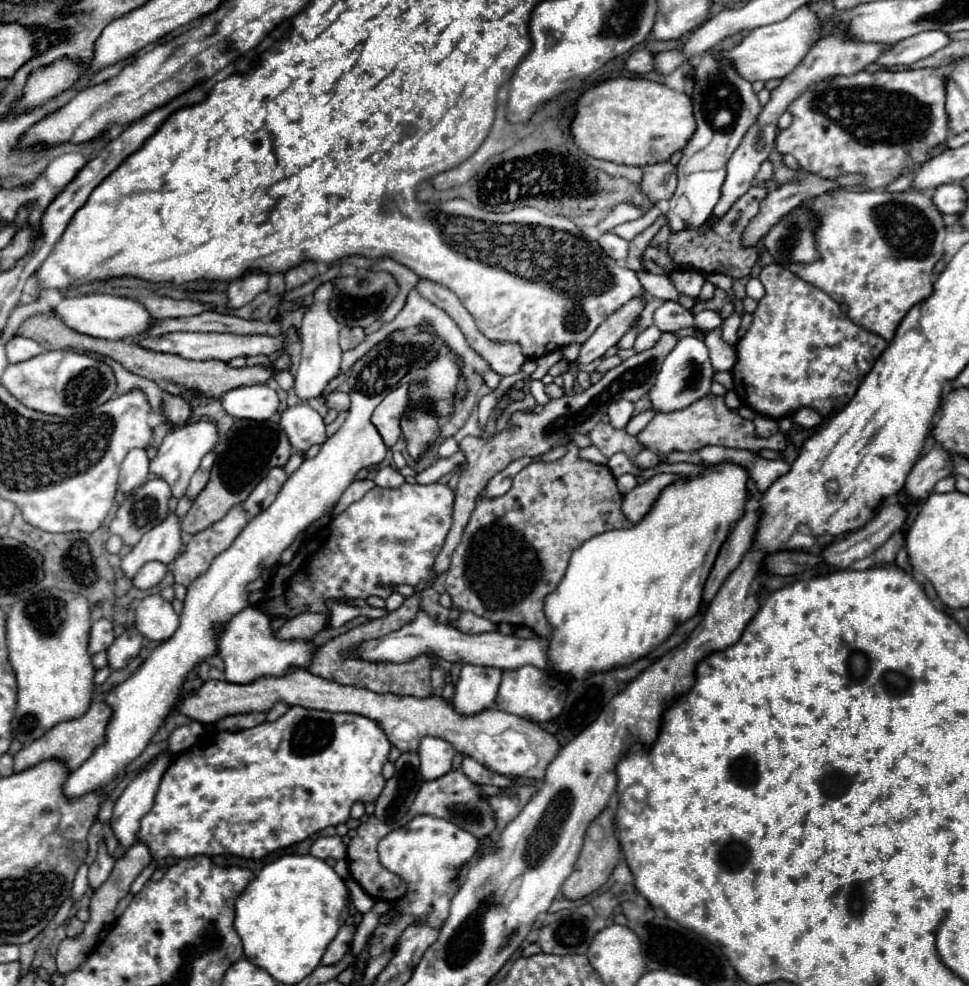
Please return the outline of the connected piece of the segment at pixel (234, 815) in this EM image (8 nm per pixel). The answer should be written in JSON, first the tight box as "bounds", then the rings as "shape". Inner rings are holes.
{"bounds":[138,705,392,859],"shape":[[[300,705],[290,707],[276,721],[264,721],[252,729],[242,729],[242,731],[234,731],[234,733],[232,731],[218,731],[214,737],[214,743],[210,743],[204,749],[190,749],[190,751],[180,753],[172,761],[172,767],[166,769],[160,789],[154,799],[154,807],[140,821],[138,841],[150,849],[154,859],[164,859],[164,857],[184,859],[184,857],[194,857],[194,855],[210,855],[210,857],[212,855],[238,855],[238,857],[246,857],[246,859],[262,859],[264,855],[284,849],[284,847],[290,847],[294,843],[300,843],[326,827],[336,827],[340,823],[346,823],[352,803],[356,803],[356,801],[374,803],[386,783],[386,779],[382,777],[382,765],[388,761],[390,747],[392,745],[390,745],[388,737],[384,735],[380,725],[372,719],[366,719],[366,717],[354,715],[354,713],[316,711],[316,709],[306,709]]]}

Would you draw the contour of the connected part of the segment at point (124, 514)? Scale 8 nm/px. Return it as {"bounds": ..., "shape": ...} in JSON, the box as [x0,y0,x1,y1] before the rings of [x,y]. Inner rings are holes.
{"bounds":[110,479,172,545],"shape":[[[150,479],[116,511],[116,517],[110,523],[110,533],[120,535],[126,545],[136,545],[144,531],[152,529],[168,513],[168,501],[172,491],[164,479]]]}

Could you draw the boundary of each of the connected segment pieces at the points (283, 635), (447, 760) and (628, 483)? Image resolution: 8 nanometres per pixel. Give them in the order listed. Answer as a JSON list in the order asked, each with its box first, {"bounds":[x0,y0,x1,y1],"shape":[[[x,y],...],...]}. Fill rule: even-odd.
[{"bounds":[280,611,330,639],"shape":[[[304,611],[296,617],[292,617],[280,631],[280,639],[312,639],[318,631],[328,627],[330,613],[312,613]]]},{"bounds":[418,737,454,779],"shape":[[[424,737],[418,747],[420,755],[420,773],[424,779],[438,779],[452,769],[454,747],[438,737]]]},{"bounds":[618,473,638,495],"shape":[[[626,473],[626,475],[620,475],[618,479],[618,491],[622,493],[622,495],[626,495],[628,491],[632,491],[638,483],[636,483],[636,477],[634,475],[630,475],[630,473]]]}]

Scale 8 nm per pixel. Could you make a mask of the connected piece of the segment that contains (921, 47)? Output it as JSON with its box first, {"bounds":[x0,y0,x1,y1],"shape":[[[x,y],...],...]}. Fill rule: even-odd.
{"bounds":[876,31,950,67],"shape":[[[924,31],[920,35],[908,37],[892,45],[890,49],[884,49],[880,57],[876,59],[878,65],[894,67],[894,65],[912,65],[918,59],[924,59],[938,49],[946,47],[950,43],[948,35],[942,31]]]}

